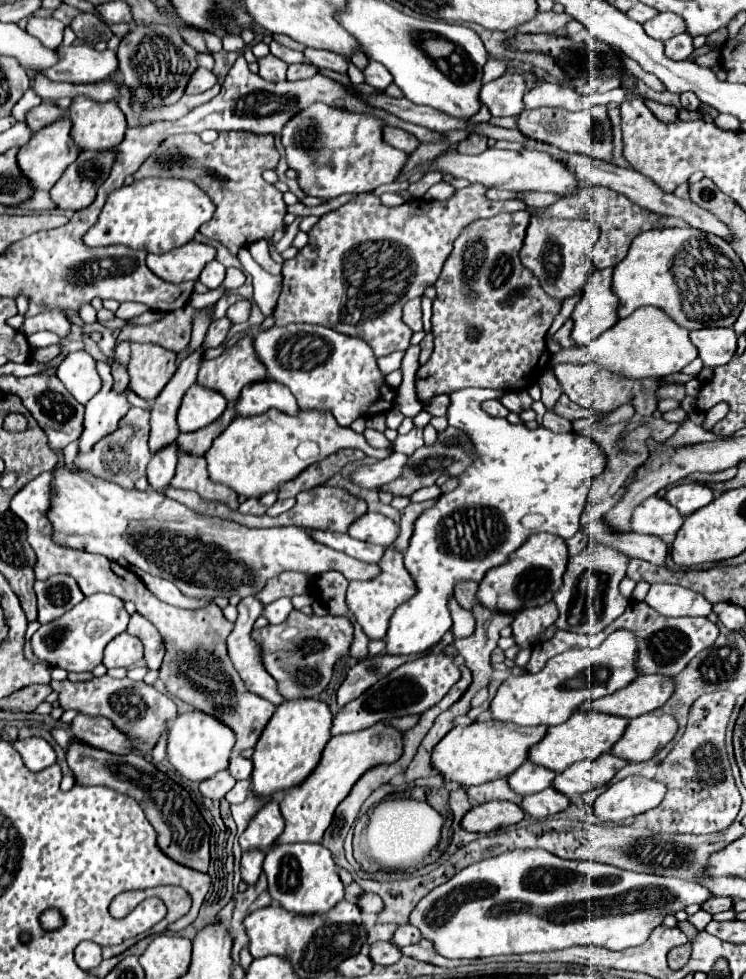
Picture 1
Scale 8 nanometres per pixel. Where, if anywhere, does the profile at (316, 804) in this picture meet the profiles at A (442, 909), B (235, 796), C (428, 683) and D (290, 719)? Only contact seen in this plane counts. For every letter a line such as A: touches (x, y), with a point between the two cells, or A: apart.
A: apart
B: apart
C: touches (359, 730)
D: touches (312, 771)

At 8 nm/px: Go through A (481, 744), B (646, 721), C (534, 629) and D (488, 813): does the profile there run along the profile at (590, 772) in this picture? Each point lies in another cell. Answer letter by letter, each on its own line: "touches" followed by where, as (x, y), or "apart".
A: apart
B: touches (618, 757)
C: apart
D: apart

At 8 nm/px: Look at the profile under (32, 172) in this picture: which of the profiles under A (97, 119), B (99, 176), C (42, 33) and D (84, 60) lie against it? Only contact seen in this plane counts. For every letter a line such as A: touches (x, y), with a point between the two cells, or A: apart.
A: touches (70, 133)
B: touches (65, 170)
C: apart
D: apart

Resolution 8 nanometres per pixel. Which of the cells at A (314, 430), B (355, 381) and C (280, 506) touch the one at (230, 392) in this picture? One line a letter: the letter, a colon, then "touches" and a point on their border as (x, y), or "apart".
A: apart
B: touches (258, 357)
C: apart

